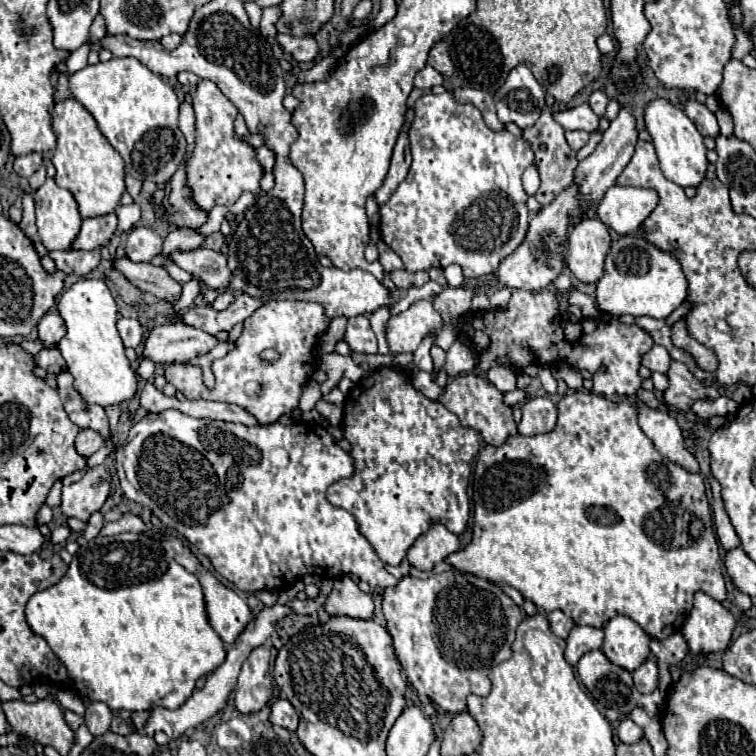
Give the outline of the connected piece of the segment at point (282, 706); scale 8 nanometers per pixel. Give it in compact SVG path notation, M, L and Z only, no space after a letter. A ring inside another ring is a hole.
M277 699L273 703L273 707L271 707L269 721L273 725L279 725L279 727L289 729L291 733L295 733L297 725L299 725L299 715L297 715L297 711L293 709L293 705L287 699Z

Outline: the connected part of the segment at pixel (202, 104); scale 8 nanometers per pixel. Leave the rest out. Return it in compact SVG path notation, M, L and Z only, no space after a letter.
M199 81L195 97L195 147L187 159L187 187L191 189L191 201L209 213L215 205L231 207L245 191L257 195L263 167L255 157L255 147L239 139L235 133L235 117L239 109L219 91L213 81Z

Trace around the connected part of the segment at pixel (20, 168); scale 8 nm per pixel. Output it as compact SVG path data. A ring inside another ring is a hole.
M29 153L29 155L23 155L23 157L15 157L15 163L13 163L15 173L21 175L21 177L31 177L39 167L41 167L41 155L39 153Z

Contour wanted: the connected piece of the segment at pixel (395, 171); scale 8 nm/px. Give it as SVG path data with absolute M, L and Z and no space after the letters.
M408 109L406 112L405 125L399 133L399 139L395 143L395 151L393 151L393 159L391 159L391 169L383 181L383 185L377 189L375 199L379 205L387 203L391 199L391 195L395 193L395 189L399 187L399 183L407 177L407 171L411 167L411 151L409 151L409 129L411 129L411 119L414 119L415 114L413 109Z

